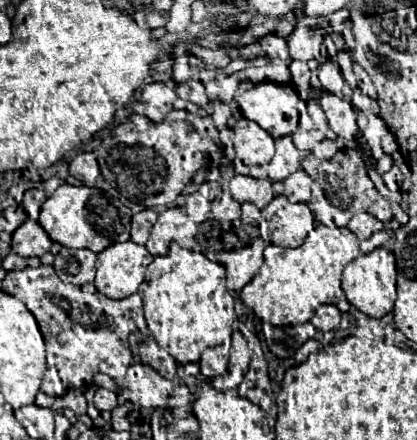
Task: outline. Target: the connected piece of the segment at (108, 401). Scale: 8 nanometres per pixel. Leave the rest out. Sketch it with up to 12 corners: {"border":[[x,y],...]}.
{"border":[[96,388],[94,406],[102,410],[116,408],[116,394]]}

